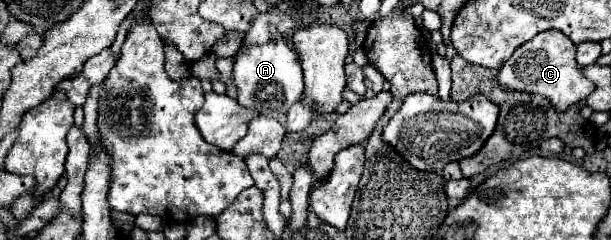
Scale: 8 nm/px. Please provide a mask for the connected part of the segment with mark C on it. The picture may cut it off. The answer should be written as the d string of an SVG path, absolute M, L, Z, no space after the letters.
M554 29L540 33L522 47L518 47L498 71L498 81L504 87L516 91L544 95L558 111L564 111L578 101L584 101L594 89L592 81L582 75L582 67L576 63L576 45L562 31Z

